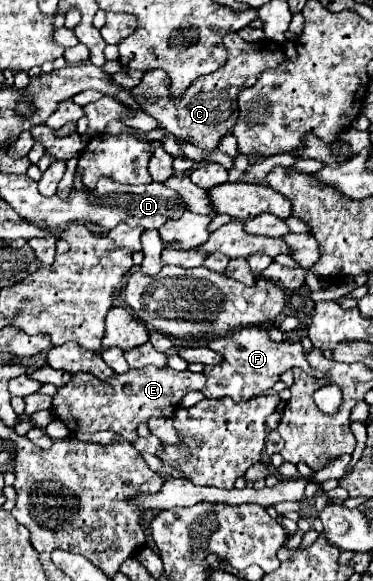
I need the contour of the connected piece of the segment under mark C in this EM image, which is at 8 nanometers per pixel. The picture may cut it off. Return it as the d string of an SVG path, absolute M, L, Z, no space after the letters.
M228 33L224 37L224 47L228 49L228 63L220 67L220 71L212 75L198 77L192 87L184 93L180 101L172 101L168 97L168 75L160 69L144 73L140 85L132 89L132 97L138 101L144 113L154 117L170 135L182 141L190 141L192 145L200 149L214 149L218 147L220 139L228 133L232 133L236 119L238 119L238 93L250 85L256 83L258 75L264 69L278 67L286 55L284 49L277 43L269 40L254 45L258 53L248 53L248 43L242 41L236 33Z

